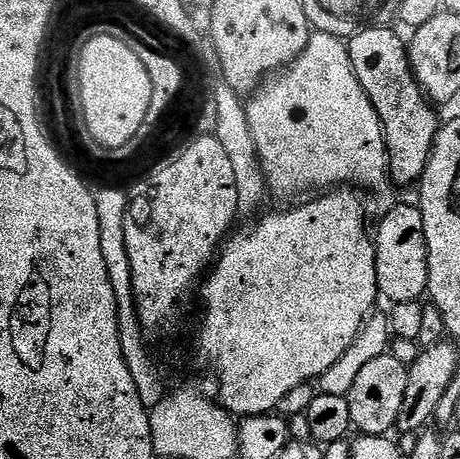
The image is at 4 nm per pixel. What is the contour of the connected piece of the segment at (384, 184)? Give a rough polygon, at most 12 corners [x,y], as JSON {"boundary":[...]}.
{"boundary":[[343,39],[246,102],[273,197],[392,187]]}

